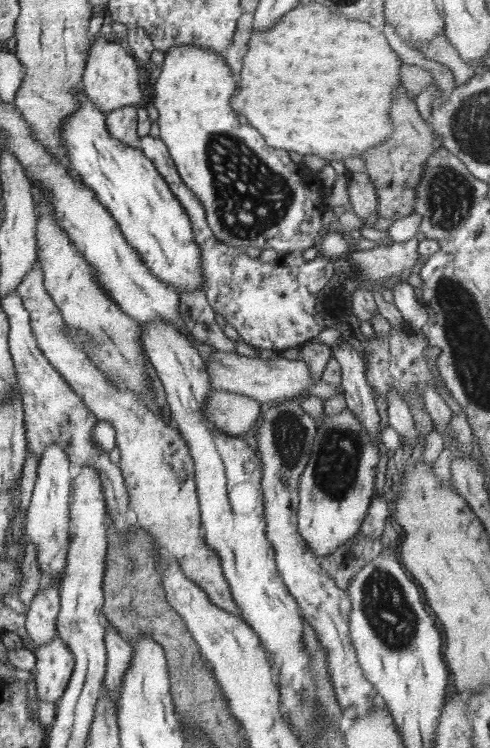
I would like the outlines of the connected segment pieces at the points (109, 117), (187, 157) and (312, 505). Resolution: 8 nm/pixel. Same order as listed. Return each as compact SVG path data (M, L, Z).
M136 105L116 108L106 114L106 127L112 137L136 147L141 142L137 134L137 118L138 106Z
M174 45L166 51L160 75L154 83L153 104L158 110L159 138L167 146L176 169L180 173L180 178L184 181L184 186L190 188L196 198L200 199L200 203L206 212L206 221L212 230L216 239L220 242L228 244L230 247L246 250L247 247L256 247L260 249L273 248L279 255L291 254L292 252L302 252L314 247L314 238L318 234L323 234L322 216L325 211L324 188L326 187L319 175L315 175L309 171L304 162L296 163L290 159L288 151L275 149L264 142L264 138L260 136L258 130L254 130L248 124L240 123L237 113L232 108L232 95L236 91L236 79L232 75L230 65L226 63L224 56L212 49L206 47L198 47L198 45Z
M350 408L337 414L325 415L317 424L312 456L309 456L308 464L298 482L300 503L297 519L300 536L306 540L313 554L317 558L322 558L339 552L344 542L359 532L373 500L376 467L381 457L381 448L366 434L366 428L350 412Z

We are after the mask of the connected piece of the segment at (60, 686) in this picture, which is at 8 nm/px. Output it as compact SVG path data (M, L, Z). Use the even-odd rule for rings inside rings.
M52 636L54 640L38 646L36 657L35 683L36 696L42 702L56 704L62 697L74 670L74 656L62 642L62 636Z

